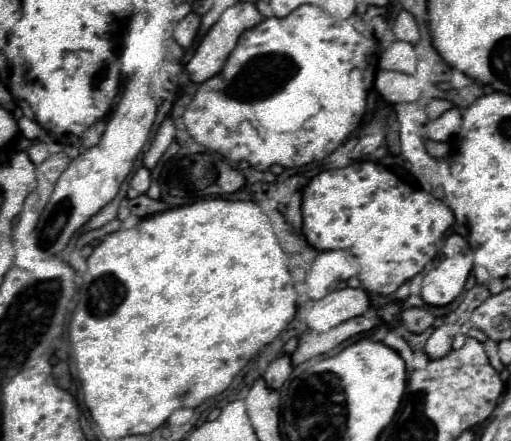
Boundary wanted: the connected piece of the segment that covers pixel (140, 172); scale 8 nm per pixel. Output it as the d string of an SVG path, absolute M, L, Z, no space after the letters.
M142 166L142 168L136 170L136 174L134 174L132 180L130 180L130 186L128 186L128 198L142 196L142 194L146 194L148 188L150 188L150 170Z

